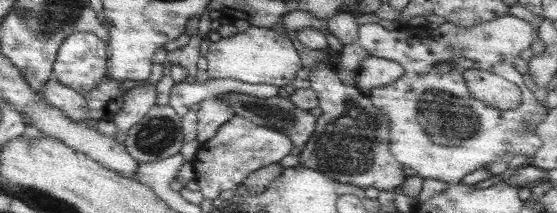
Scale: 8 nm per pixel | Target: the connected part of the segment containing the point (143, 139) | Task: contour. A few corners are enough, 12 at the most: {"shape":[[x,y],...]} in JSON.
{"shape":[[154,104],[127,132],[126,151],[150,163],[179,153],[181,118]]}

